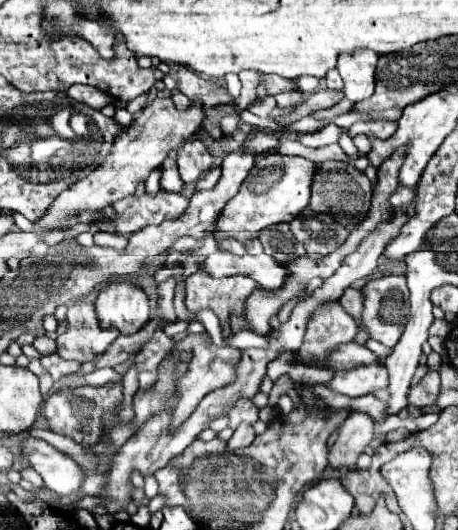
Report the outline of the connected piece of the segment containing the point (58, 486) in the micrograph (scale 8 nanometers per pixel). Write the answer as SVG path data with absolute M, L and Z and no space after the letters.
M28 437L20 447L20 455L28 461L30 467L36 469L36 473L44 479L44 485L60 495L76 491L86 477L76 461L60 453L44 439Z

